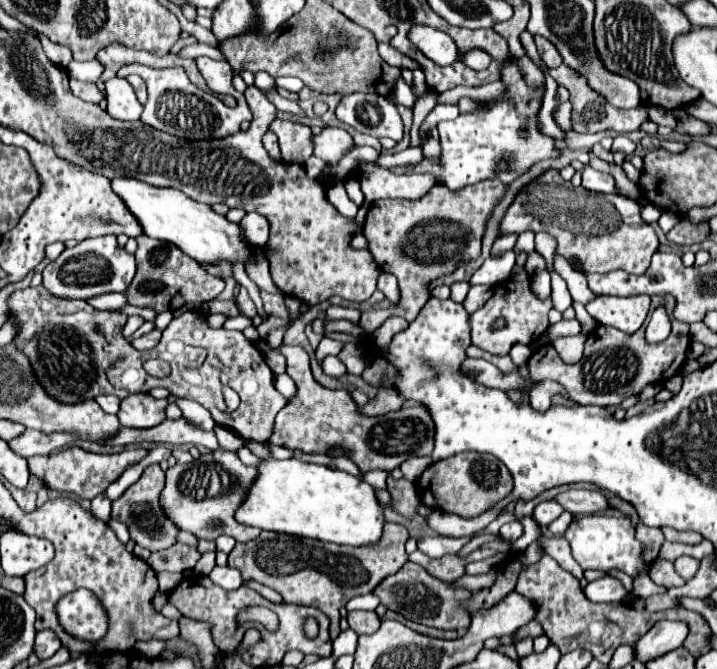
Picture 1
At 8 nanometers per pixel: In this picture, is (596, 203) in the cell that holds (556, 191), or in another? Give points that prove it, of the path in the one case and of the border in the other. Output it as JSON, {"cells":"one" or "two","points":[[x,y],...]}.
{"cells":"one","points":[[576,206]]}

